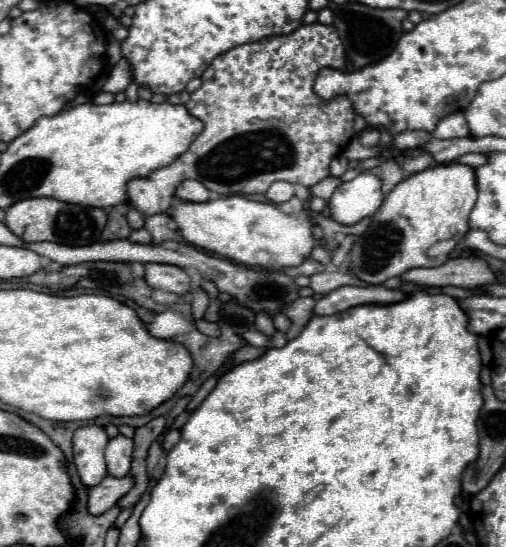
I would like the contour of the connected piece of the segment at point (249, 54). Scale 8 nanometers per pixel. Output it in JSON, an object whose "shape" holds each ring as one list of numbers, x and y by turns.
{"shape":[[321,23,301,25,289,35,245,43,215,57,201,75,203,85,187,101,189,113,205,123,203,133,191,143,187,153,175,159,169,167,153,171,147,179,133,179,129,183,129,203,145,215,165,213,171,205,177,185,185,179,201,181,203,177,203,185,217,195,253,195,265,193,273,181,289,181,313,187,329,177,331,159,339,155,355,137,355,111,347,95,337,95,331,101,323,101,315,95,313,83,323,67,347,71,347,59,337,29]]}

